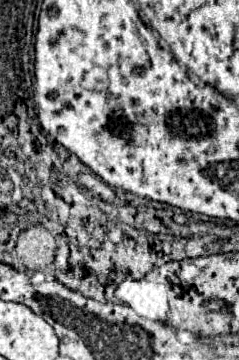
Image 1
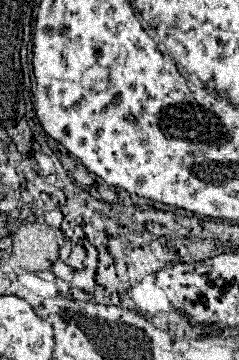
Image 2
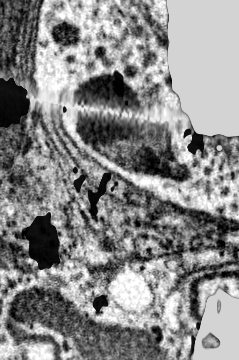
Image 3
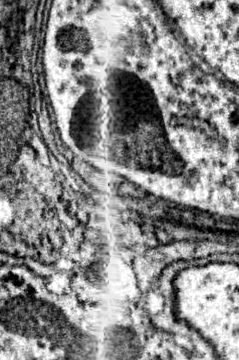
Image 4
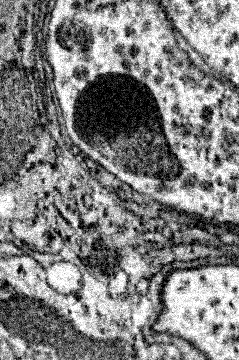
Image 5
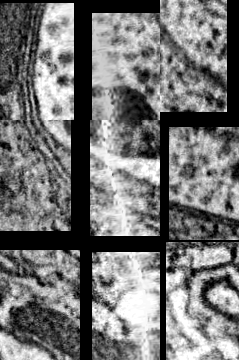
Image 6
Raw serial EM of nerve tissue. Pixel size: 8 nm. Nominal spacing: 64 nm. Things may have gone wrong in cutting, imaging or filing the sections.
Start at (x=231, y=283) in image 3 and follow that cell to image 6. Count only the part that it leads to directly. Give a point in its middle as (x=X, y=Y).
(x=222, y=296)

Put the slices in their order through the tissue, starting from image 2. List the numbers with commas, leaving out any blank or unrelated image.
2, 1, 6, 3, 4, 5

